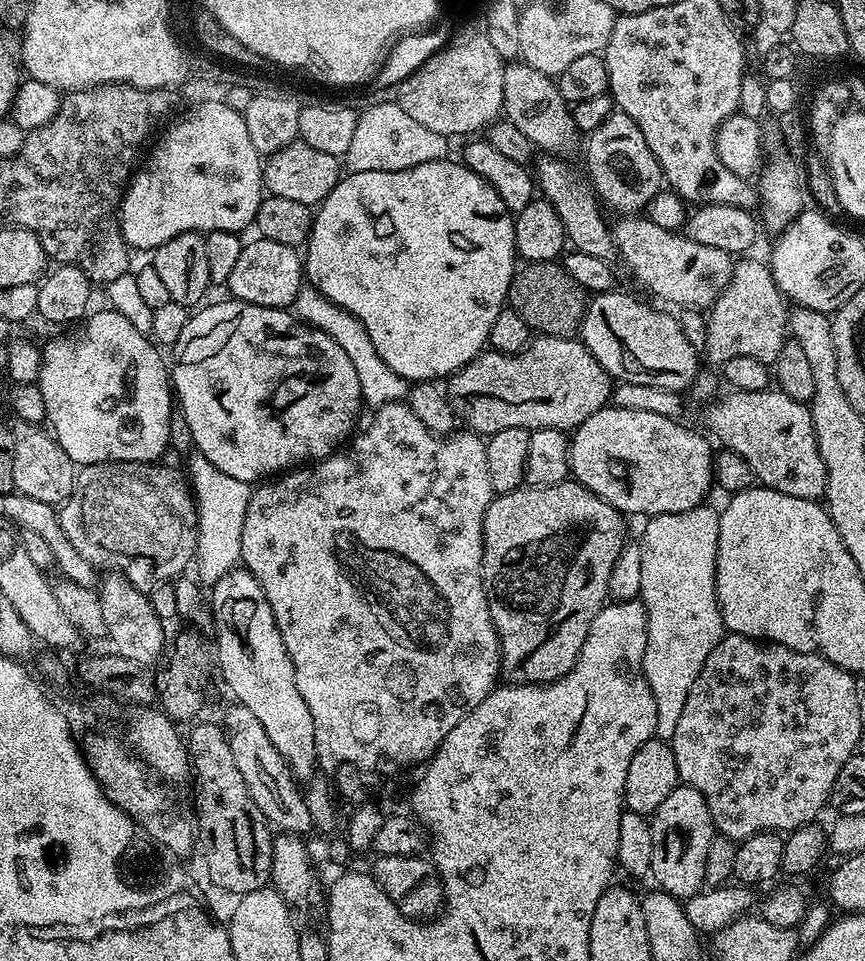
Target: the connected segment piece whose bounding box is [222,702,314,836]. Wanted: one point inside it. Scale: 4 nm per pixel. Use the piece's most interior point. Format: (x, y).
(274, 788)

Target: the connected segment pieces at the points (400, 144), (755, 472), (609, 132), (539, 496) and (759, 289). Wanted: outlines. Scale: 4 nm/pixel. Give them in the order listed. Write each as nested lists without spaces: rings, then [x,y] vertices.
[[[396,103],[372,104],[356,117],[354,138],[350,141],[346,164],[353,172],[410,170],[410,166],[422,166],[422,162],[445,159],[449,155],[448,144],[449,137],[434,134],[434,130],[410,118],[410,114],[406,114],[406,110],[399,108]]]
[[[728,390],[725,393],[724,397],[721,395],[707,405],[708,413],[704,416],[707,431],[713,437],[716,435],[727,451],[742,454],[742,458],[750,462],[753,477],[763,487],[790,494],[790,498],[816,500],[823,497],[828,471],[818,450],[809,405],[799,404],[779,390]]]
[[[614,110],[598,126],[598,130],[587,133],[588,140],[588,176],[591,187],[613,208],[616,214],[640,214],[665,187],[664,172],[658,158],[650,150],[642,130],[626,113]]]
[[[572,478],[563,480],[561,484],[518,487],[513,492],[505,492],[493,499],[484,519],[484,588],[488,592],[490,618],[500,639],[500,666],[505,681],[514,684],[553,684],[575,666],[578,654],[582,650],[582,642],[594,618],[604,609],[609,599],[610,574],[614,570],[614,562],[618,562],[620,551],[624,549],[626,543],[624,520],[626,521],[625,513],[610,506],[610,502],[598,498],[598,494],[576,483]]]
[[[740,258],[735,261],[732,277],[726,286],[726,290],[722,290],[722,294],[712,304],[706,316],[708,322],[706,357],[708,356],[709,362],[716,364],[716,366],[722,366],[726,362],[730,362],[730,358],[738,358],[739,356],[742,358],[758,358],[762,363],[771,365],[778,358],[784,341],[789,335],[789,305],[786,303],[783,292],[779,290],[777,277],[763,259],[762,261],[746,259],[750,258]]]

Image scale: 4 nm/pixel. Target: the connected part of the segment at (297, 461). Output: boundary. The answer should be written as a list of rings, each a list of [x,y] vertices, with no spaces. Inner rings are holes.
[[[235,298],[227,299],[220,300],[217,304],[205,303],[196,310],[201,312],[193,311],[189,315],[186,327],[182,329],[182,338],[178,338],[178,342],[174,345],[175,363],[170,368],[170,383],[174,389],[175,399],[185,411],[186,421],[190,424],[195,451],[201,452],[207,460],[214,462],[214,466],[218,466],[222,474],[230,474],[230,478],[249,482],[260,482],[265,478],[275,477],[285,470],[295,469],[305,462],[323,460],[325,456],[332,455],[338,448],[338,444],[332,440],[347,441],[353,435],[357,427],[356,419],[360,416],[360,408],[362,409],[358,374],[354,371],[354,362],[350,362],[346,350],[342,350],[342,346],[338,346],[338,342],[334,342],[330,334],[311,328],[291,311],[258,306]]]

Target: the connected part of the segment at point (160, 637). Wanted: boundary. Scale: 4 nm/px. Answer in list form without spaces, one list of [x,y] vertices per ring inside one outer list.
[[[119,570],[105,572],[108,573],[105,576],[103,573],[98,584],[98,595],[102,602],[102,614],[106,617],[107,639],[112,640],[113,646],[111,647],[126,658],[133,659],[134,662],[149,666],[159,665],[166,652],[166,640],[164,642],[165,621],[161,620],[155,613],[149,597],[138,591],[124,577],[123,572]]]

